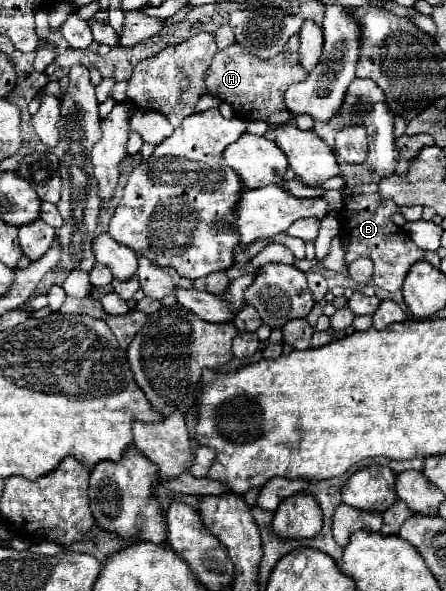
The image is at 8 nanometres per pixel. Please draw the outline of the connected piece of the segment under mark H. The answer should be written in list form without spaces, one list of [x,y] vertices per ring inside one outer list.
[[[233,43],[231,47],[217,51],[211,67],[205,73],[205,93],[229,103],[235,115],[243,121],[265,121],[269,125],[283,125],[291,119],[287,107],[283,105],[283,93],[289,85],[299,83],[307,77],[297,59],[297,49],[289,47],[279,57],[259,61],[245,51],[245,47]]]

